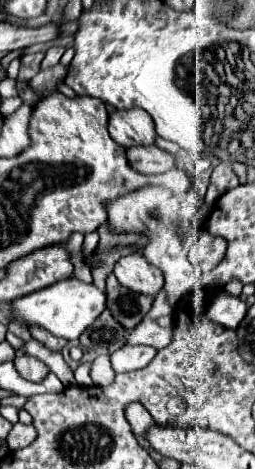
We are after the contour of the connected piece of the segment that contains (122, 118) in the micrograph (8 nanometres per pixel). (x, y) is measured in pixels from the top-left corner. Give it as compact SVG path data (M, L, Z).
M142 109L114 111L110 115L110 127L108 129L110 129L112 139L126 149L134 147L134 145L152 145L156 139L154 121Z

